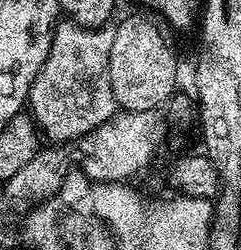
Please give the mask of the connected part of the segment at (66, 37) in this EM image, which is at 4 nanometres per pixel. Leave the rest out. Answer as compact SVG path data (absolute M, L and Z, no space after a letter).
M70 20L56 25L49 56L45 56L26 101L31 119L48 143L74 143L117 113L109 80L109 48L113 48L114 35L114 29L87 30Z

